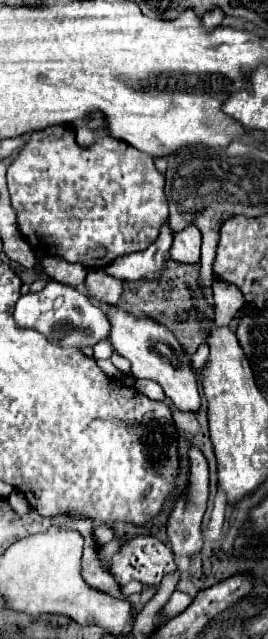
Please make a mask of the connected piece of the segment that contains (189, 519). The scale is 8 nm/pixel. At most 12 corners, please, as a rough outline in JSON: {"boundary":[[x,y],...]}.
{"boundary":[[189,451],[189,489],[177,499],[167,535],[171,551],[201,551],[209,497],[203,453]]}

